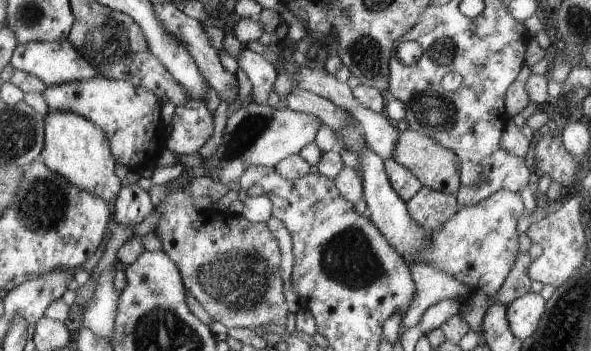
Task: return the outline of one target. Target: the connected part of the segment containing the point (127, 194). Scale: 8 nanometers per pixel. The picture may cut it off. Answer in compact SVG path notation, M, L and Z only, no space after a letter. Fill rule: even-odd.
M137 183L122 186L110 203L114 222L134 227L154 210L151 197Z

